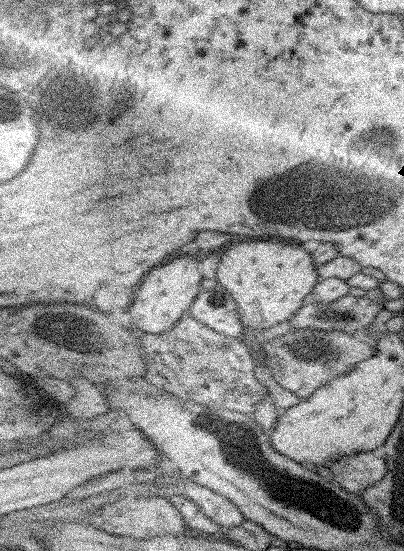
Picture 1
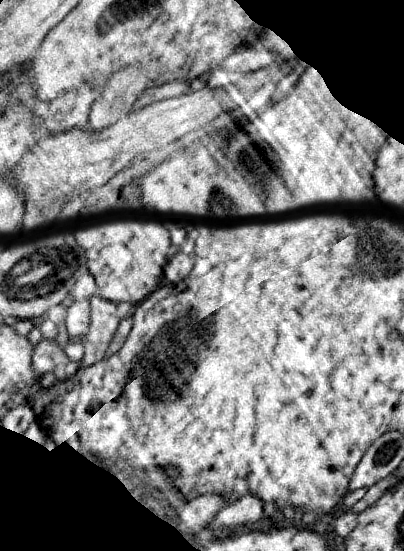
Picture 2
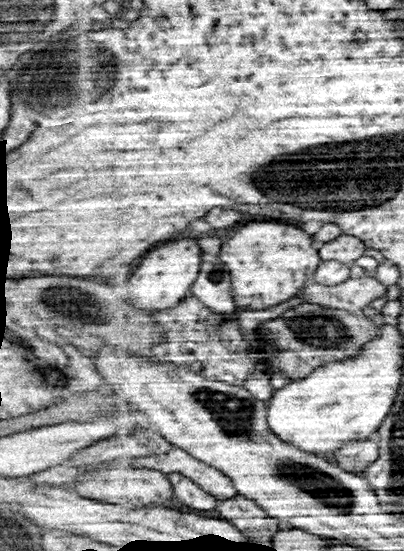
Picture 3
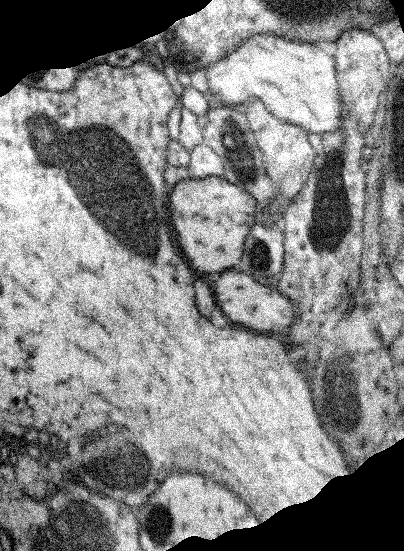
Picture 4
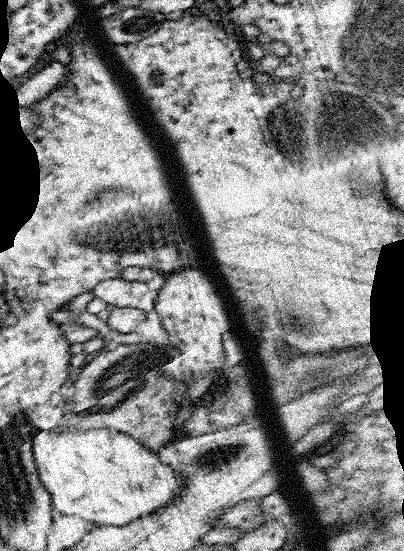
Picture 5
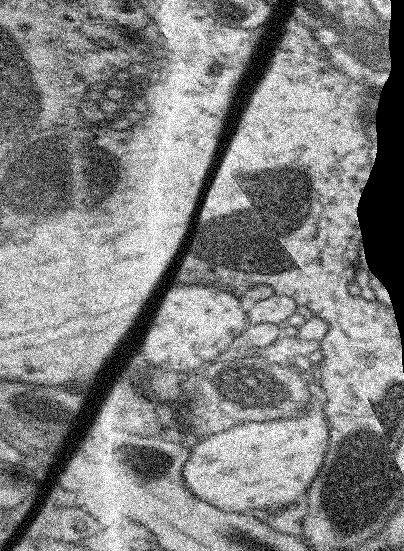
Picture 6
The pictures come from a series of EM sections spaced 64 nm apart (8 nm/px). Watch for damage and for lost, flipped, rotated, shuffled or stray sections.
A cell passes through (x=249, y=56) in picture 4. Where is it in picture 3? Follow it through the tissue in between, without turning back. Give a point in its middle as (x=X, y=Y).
(x=341, y=403)

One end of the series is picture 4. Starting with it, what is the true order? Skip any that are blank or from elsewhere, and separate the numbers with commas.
4, 1, 3, 6, 5, 2

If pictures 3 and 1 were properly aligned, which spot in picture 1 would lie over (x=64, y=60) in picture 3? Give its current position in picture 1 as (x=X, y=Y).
(x=84, y=80)

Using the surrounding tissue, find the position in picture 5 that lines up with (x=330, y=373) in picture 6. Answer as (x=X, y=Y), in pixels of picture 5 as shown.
(x=57, y=364)

